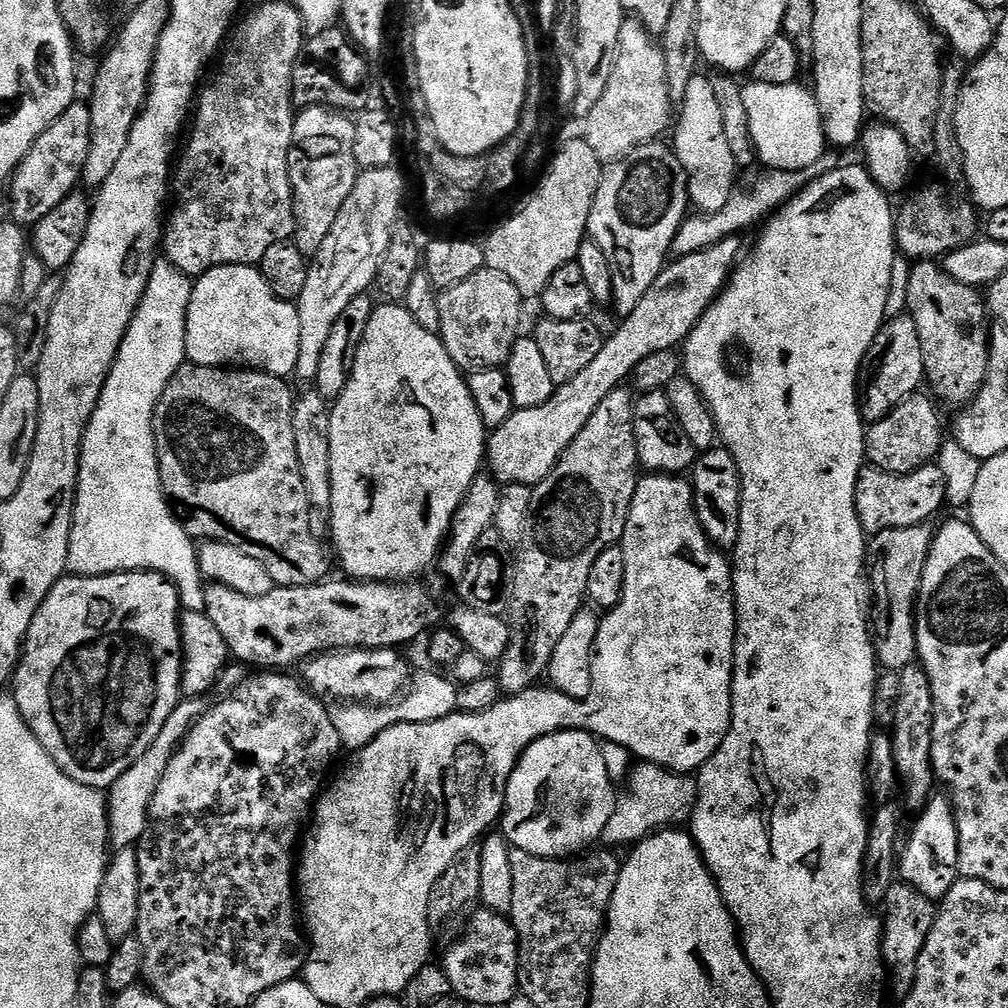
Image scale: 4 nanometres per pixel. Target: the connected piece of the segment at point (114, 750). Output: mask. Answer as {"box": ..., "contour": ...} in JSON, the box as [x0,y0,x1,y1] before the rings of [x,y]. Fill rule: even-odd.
{"box":[14,572,182,790],"contour":[[[111,572],[109,576],[78,576],[75,574],[65,575],[57,584],[52,587],[50,594],[38,606],[34,618],[30,622],[30,630],[26,634],[20,653],[20,662],[16,666],[14,673],[14,699],[26,726],[38,738],[38,742],[50,754],[50,758],[56,765],[66,773],[74,782],[82,782],[91,788],[107,790],[112,783],[158,738],[162,726],[166,726],[166,718],[176,709],[177,704],[182,699],[180,691],[180,674],[182,671],[182,656],[180,651],[180,617],[182,609],[180,607],[180,596],[176,593],[176,588],[164,576],[159,576],[156,572]]]}

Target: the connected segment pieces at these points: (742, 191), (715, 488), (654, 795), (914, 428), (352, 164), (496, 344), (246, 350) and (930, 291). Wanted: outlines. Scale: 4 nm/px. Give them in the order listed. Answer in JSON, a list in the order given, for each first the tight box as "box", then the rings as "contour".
[{"box":[671,167,820,257],"contour":[[[819,167],[808,168],[804,172],[802,170],[770,168],[760,170],[757,176],[752,176],[749,180],[741,179],[733,188],[732,196],[728,199],[728,205],[725,208],[711,214],[692,214],[685,219],[684,225],[678,230],[672,243],[671,255],[677,257],[694,254],[698,250],[706,250],[706,246],[714,246],[718,242],[722,242],[727,236],[743,233],[743,228],[754,227],[753,229],[755,229],[776,209],[787,204],[789,200],[793,200],[810,181],[817,180],[820,174]]]},{"box":[690,446,740,550],"contour":[[[717,446],[699,453],[690,469],[692,501],[706,538],[720,550],[735,549],[740,537],[740,475],[727,448]]]},{"box":[602,762,696,846],"contour":[[[640,762],[631,769],[624,793],[615,801],[612,817],[602,837],[603,843],[635,846],[653,832],[665,826],[676,826],[679,820],[687,821],[696,806],[696,781],[691,775],[669,772],[657,764]]]},{"box":[864,394,944,474],"contour":[[[917,394],[906,398],[893,412],[886,414],[886,418],[875,421],[864,434],[867,463],[890,474],[910,474],[933,463],[944,444],[944,428],[936,408],[937,401],[931,395]]]},{"box":[288,106,358,258],"contour":[[[304,106],[295,113],[294,134],[292,135],[292,149],[288,155],[288,173],[292,187],[292,205],[296,219],[296,234],[294,243],[302,254],[309,258],[318,254],[322,242],[330,234],[342,206],[346,206],[346,198],[350,198],[350,190],[354,190],[354,182],[358,175],[356,159],[354,158],[354,130],[355,123],[347,120],[343,111],[319,106]]]},{"box":[438,266,522,373],"contour":[[[485,266],[478,274],[470,274],[462,282],[443,289],[438,296],[439,338],[444,343],[446,354],[456,363],[457,368],[465,373],[486,370],[487,368],[504,368],[510,358],[510,350],[521,335],[520,303],[522,297],[518,286],[506,278],[506,274],[498,274],[498,270],[490,270]]]},{"box":[185,264,300,377],"contour":[[[224,264],[195,281],[186,318],[185,357],[193,364],[235,366],[271,376],[291,377],[298,366],[300,309],[279,300],[266,286],[259,267]]]},{"box":[906,260,990,406],"contour":[[[922,260],[911,267],[906,312],[918,326],[927,387],[932,387],[931,395],[941,405],[967,406],[976,399],[988,377],[990,313],[985,297],[977,289],[950,278],[939,263]]]}]

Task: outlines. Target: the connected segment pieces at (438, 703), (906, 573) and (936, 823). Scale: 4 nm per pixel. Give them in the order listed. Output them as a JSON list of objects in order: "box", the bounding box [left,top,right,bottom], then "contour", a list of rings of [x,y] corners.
[{"box":[331,672,457,754],"contour":[[[428,672],[411,681],[406,695],[397,706],[336,706],[331,709],[334,730],[338,730],[338,738],[345,749],[352,754],[359,754],[378,734],[395,724],[425,724],[438,718],[446,718],[451,712],[457,711],[457,685],[447,675]]]},{"box":[866,523,934,672],"contour":[[[931,523],[918,526],[906,526],[894,530],[882,530],[875,533],[866,544],[866,568],[876,581],[872,588],[876,591],[876,600],[884,611],[880,620],[880,636],[878,632],[878,660],[887,671],[901,672],[906,666],[917,663],[918,638],[916,637],[916,591],[920,588],[922,570],[928,561],[934,528]]]},{"box":[898,799,960,900],"contour":[[[929,799],[919,813],[920,821],[908,836],[908,845],[898,860],[898,876],[927,900],[943,900],[960,876],[960,829],[956,826],[956,813],[949,801]]]}]

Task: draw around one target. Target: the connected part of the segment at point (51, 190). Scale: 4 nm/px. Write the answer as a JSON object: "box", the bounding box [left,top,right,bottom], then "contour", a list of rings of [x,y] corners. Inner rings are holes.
{"box":[6,102,90,226],"contour":[[[74,102],[30,146],[26,158],[12,173],[6,199],[13,221],[21,226],[35,226],[62,198],[77,191],[84,175],[86,154],[90,150],[90,110],[87,103]]]}

